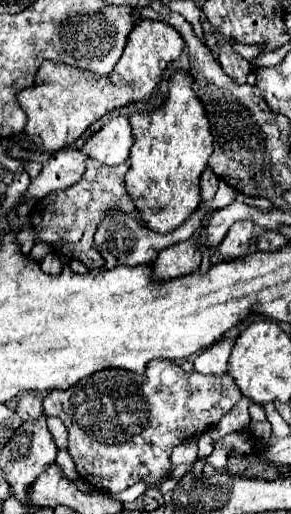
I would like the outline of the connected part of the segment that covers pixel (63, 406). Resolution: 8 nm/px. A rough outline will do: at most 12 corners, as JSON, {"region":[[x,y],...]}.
{"region":[[151,360],[43,398],[87,484],[119,494],[171,472],[217,424],[229,374]]}

